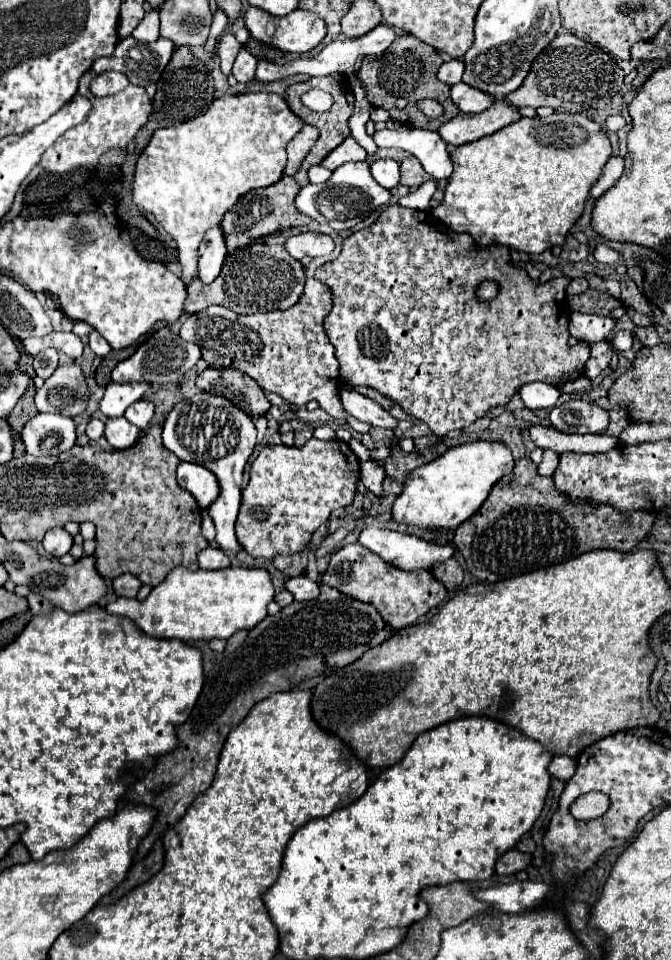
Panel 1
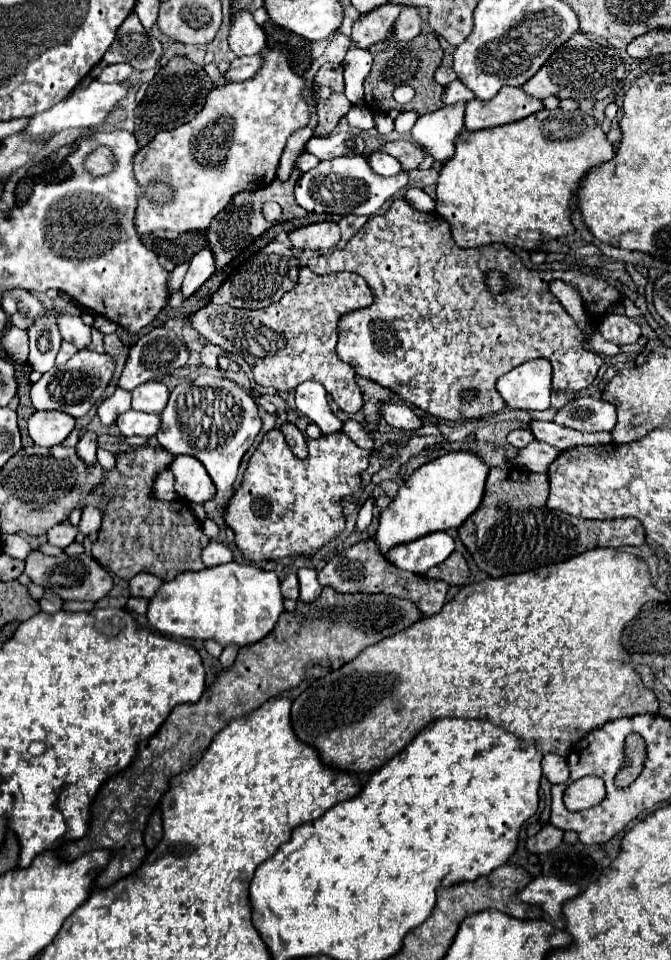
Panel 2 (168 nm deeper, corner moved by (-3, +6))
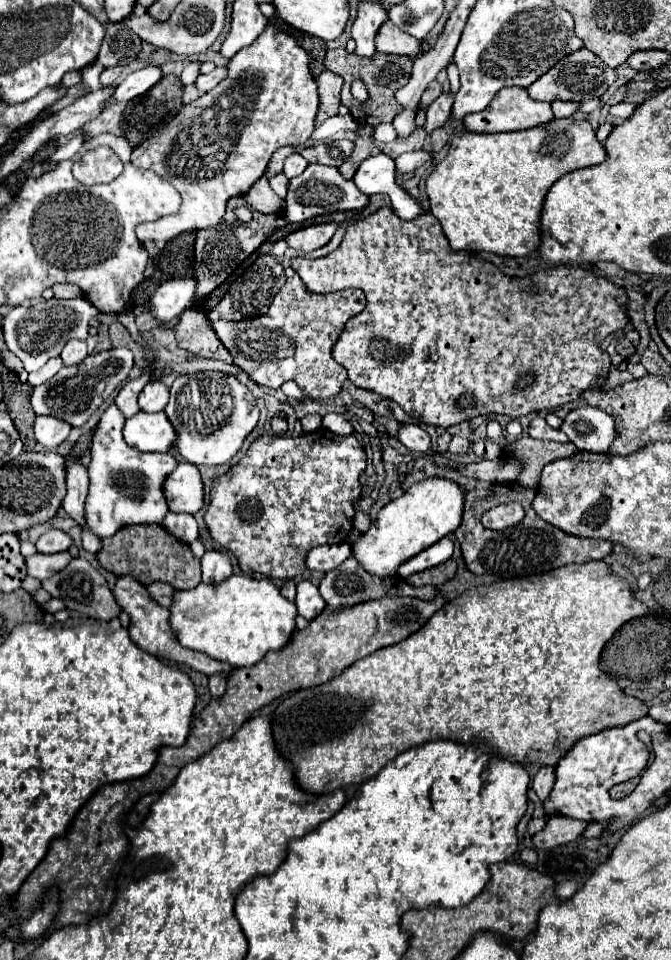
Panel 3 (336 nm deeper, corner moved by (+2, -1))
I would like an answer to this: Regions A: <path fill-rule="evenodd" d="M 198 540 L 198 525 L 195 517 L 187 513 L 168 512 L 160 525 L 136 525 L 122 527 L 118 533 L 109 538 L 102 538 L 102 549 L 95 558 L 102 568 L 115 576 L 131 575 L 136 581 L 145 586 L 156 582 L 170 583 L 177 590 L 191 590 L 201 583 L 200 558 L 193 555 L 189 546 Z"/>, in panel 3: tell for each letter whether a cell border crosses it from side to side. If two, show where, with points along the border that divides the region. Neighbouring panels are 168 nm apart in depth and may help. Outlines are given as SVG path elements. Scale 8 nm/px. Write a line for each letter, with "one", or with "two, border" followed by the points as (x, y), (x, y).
A: two, border (162, 525), (168, 532), (187, 546)

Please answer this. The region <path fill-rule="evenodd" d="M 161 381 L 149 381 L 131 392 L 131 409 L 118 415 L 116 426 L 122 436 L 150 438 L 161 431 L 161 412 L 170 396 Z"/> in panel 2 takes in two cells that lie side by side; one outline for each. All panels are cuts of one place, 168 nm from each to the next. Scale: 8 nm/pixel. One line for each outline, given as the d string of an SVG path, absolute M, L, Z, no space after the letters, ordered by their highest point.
M149 381L131 392L131 409L161 415L170 396L169 389L161 381Z
M130 409L118 415L115 424L122 436L150 438L161 431L161 415Z

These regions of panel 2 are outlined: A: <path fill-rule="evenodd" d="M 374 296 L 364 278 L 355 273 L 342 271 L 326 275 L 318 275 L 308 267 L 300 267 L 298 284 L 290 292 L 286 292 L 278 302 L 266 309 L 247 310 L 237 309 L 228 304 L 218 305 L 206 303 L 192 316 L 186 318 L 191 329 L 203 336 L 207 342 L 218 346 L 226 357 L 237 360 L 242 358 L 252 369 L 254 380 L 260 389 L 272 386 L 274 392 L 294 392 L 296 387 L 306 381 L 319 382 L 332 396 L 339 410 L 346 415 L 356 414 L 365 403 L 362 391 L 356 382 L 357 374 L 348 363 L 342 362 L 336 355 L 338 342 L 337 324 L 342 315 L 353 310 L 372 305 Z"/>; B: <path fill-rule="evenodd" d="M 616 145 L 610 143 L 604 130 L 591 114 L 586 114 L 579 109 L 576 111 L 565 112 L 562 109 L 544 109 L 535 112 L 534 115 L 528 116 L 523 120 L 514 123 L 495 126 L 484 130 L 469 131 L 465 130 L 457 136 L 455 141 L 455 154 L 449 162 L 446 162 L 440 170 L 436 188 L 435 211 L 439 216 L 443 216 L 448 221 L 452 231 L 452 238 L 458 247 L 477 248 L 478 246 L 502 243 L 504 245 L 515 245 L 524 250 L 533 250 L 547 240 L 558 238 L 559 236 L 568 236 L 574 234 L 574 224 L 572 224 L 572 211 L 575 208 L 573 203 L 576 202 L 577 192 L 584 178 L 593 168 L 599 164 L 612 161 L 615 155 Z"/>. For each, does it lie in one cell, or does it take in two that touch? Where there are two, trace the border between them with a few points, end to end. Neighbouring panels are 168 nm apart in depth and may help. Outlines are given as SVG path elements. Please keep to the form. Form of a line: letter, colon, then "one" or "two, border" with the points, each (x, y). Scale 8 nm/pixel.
A: one
B: one

